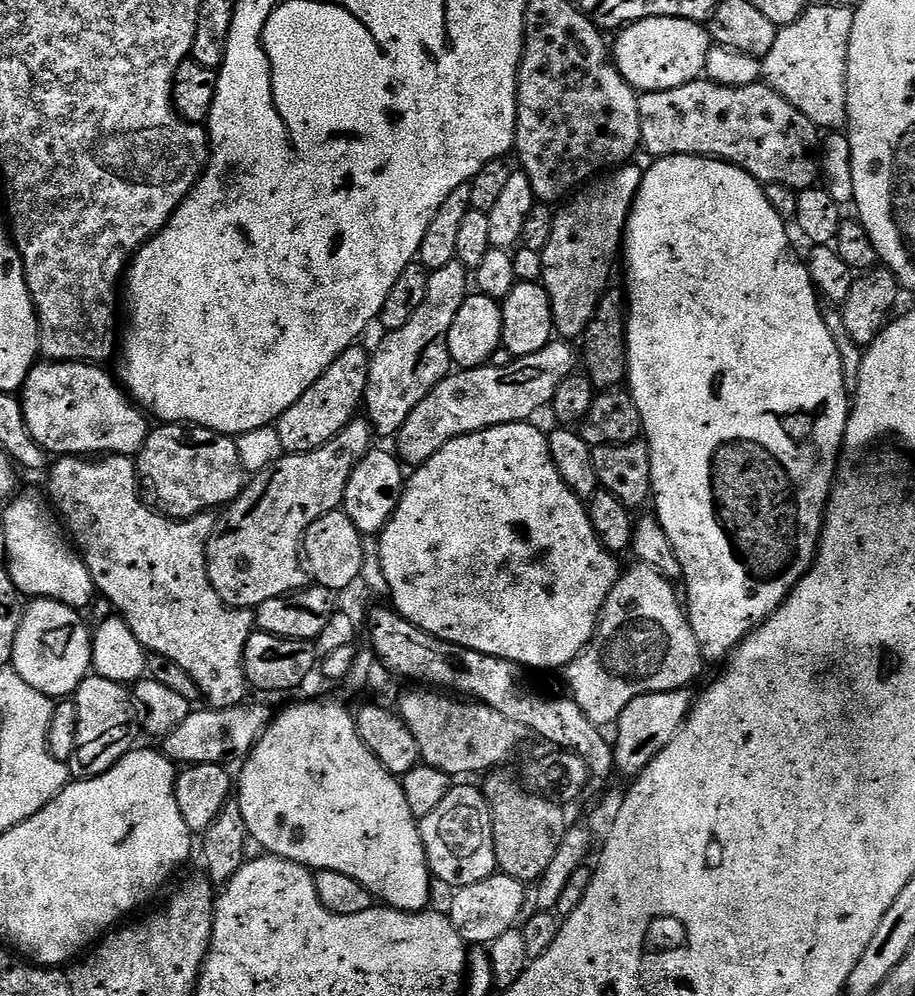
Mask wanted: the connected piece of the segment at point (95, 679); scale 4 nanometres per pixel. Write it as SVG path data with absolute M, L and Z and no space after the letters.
M95 674L88 675L81 682L75 690L74 699L78 710L78 738L70 761L70 772L75 779L89 780L110 770L124 755L137 747L136 739L140 736L140 730L142 734L142 708L137 703L135 695L125 685L110 682Z

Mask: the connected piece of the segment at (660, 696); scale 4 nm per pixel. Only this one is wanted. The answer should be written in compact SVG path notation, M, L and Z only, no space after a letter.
M688 690L678 692L651 692L642 694L634 698L622 710L622 714L614 725L616 731L616 740L614 736L614 762L616 763L616 772L619 775L635 778L641 772L651 769L654 758L662 754L664 747L678 734L678 730L684 725L685 718L688 717L688 711L693 706L694 696Z

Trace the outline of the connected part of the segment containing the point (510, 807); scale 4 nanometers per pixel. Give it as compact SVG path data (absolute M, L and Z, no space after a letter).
M504 770L489 775L485 780L488 781L482 784L482 791L492 811L497 869L515 880L539 881L546 866L554 862L554 854L558 854L558 846L566 831L565 809L556 801L522 786L520 780L511 780Z

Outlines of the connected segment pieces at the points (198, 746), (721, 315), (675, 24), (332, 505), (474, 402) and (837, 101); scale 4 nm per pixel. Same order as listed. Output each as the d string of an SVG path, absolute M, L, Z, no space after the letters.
M249 703L239 708L201 707L192 710L185 721L163 741L162 751L177 765L224 764L231 756L247 757L252 747L260 741L260 735L270 723L270 712L260 704Z
M665 156L647 165L644 180L640 183L640 189L636 191L636 198L632 202L632 211L628 214L626 231L622 237L622 260L628 263L628 296L626 292L626 343L628 346L628 375L626 377L627 391L632 394L632 401L638 406L642 440L649 452L649 478L651 480L651 503L656 503L655 515L660 526L669 539L673 554L677 558L683 572L682 585L688 591L686 596L686 615L688 625L692 627L692 633L700 643L700 655L705 661L723 661L734 651L736 645L744 639L748 633L753 632L761 622L773 616L780 609L780 604L794 590L794 586L806 573L812 569L816 560L816 553L820 547L820 533L824 527L824 513L828 507L828 498L832 495L832 486L838 471L838 461L844 447L844 431L848 425L848 413L850 411L850 393L846 390L843 380L842 359L838 354L838 348L831 338L829 330L821 316L822 304L818 299L818 293L812 279L808 277L808 269L803 263L795 264L788 257L788 232L786 221L766 202L764 185L754 179L746 170L742 170L736 164L729 164L727 160L714 160L706 156Z
M646 18L619 29L610 48L615 68L637 93L674 90L704 76L706 54L714 47L703 23L682 18Z
M357 418L351 420L332 440L328 440L326 446L313 452L285 454L245 483L240 497L219 513L212 537L208 539L208 577L229 608L255 610L262 602L270 602L270 598L289 596L291 592L309 587L310 576L302 563L304 529L343 505L346 482L350 482L354 466L373 444L374 433L367 419Z
M571 343L547 344L534 354L513 359L505 369L481 366L453 371L410 410L410 418L395 437L395 455L415 470L454 438L503 424L531 421L539 408L547 409L551 405L559 384L577 369L577 353L575 356L568 344Z
M813 3L804 11L802 18L798 18L798 22L790 22L790 26L777 31L774 46L762 61L762 76L768 87L773 88L782 98L789 100L795 108L802 110L802 114L806 114L806 118L810 118L810 122L814 122L820 130L843 129L848 119L846 74L848 73L850 34L855 17L855 11L851 7Z

